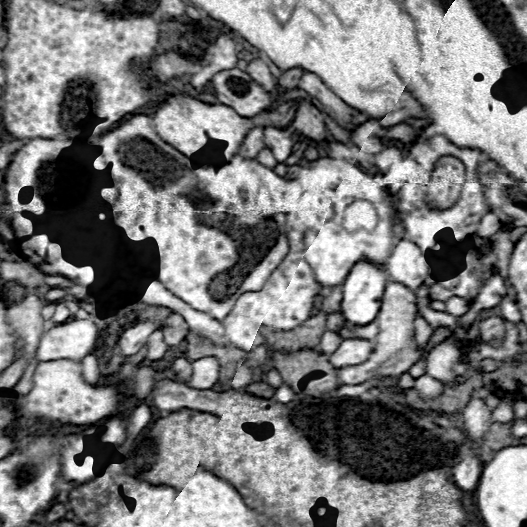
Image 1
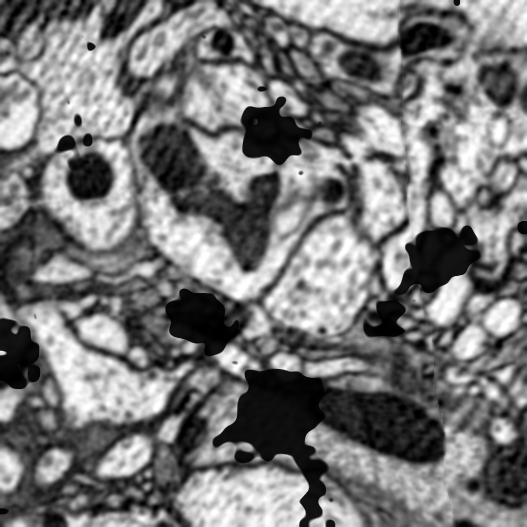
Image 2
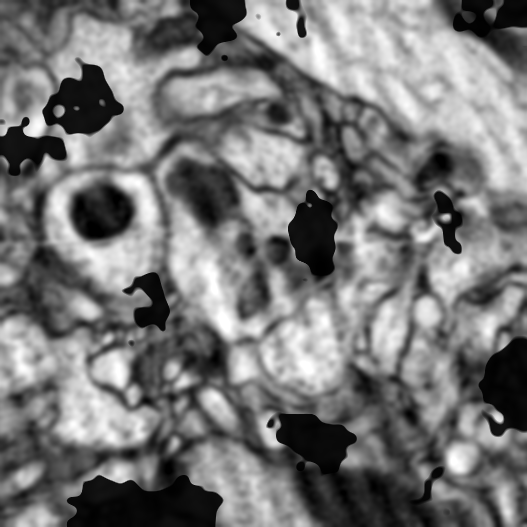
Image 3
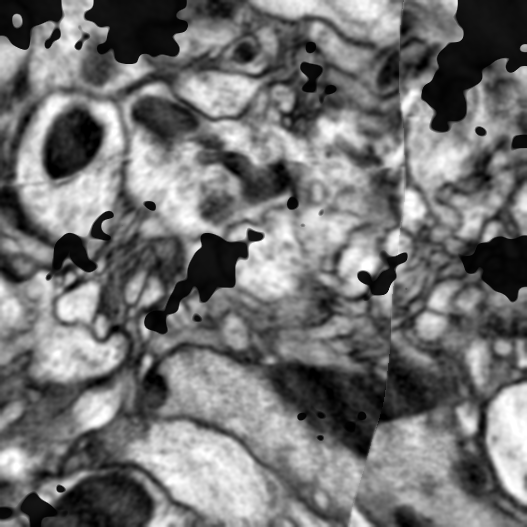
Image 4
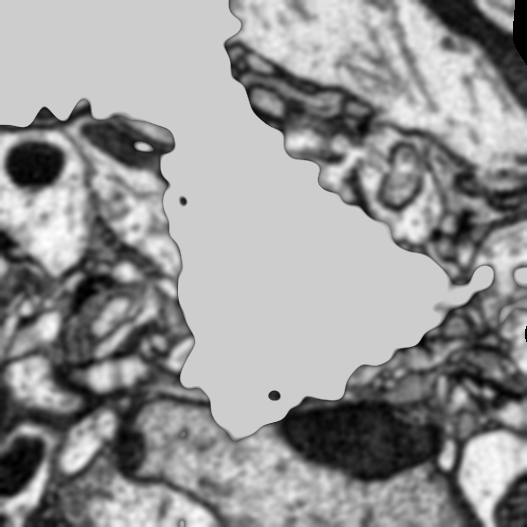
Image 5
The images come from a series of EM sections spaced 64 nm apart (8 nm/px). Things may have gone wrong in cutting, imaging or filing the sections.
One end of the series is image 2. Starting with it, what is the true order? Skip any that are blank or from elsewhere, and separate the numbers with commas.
2, 3, 4, 1, 5

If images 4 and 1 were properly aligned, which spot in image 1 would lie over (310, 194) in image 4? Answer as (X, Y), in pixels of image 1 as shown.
(304, 241)

